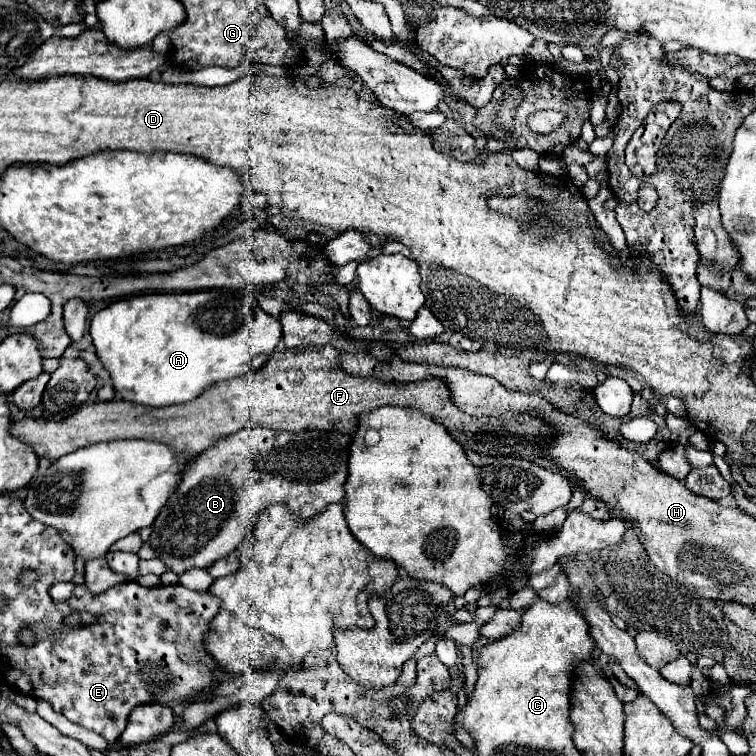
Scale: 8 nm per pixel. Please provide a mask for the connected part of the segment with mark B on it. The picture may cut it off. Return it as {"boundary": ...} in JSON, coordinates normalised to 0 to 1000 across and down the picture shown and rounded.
{"boundary":[[[317,567],[310,575],[299,575],[294,581],[288,581],[280,591],[275,591],[272,597],[267,597],[246,620],[241,636],[238,636],[238,647],[230,649],[230,655],[225,655],[225,660],[220,663],[220,668],[214,671],[212,681],[206,684],[204,694],[201,694],[201,708],[198,708],[198,724],[206,729],[206,737],[217,742],[217,747],[222,750],[222,755],[230,755],[235,761],[241,761],[241,755],[249,755],[251,750],[267,750],[275,753],[283,742],[294,739],[296,734],[302,734],[304,729],[315,726],[315,721],[323,716],[323,710],[333,702],[341,681],[357,668],[357,665],[376,665],[381,668],[381,676],[389,679],[397,687],[413,687],[415,681],[423,681],[437,665],[450,665],[455,660],[455,636],[458,636],[458,626],[460,626],[460,591],[463,591],[463,575],[455,573],[444,573],[444,570],[399,570],[399,573],[384,573],[384,570],[362,570],[362,567]]]}

